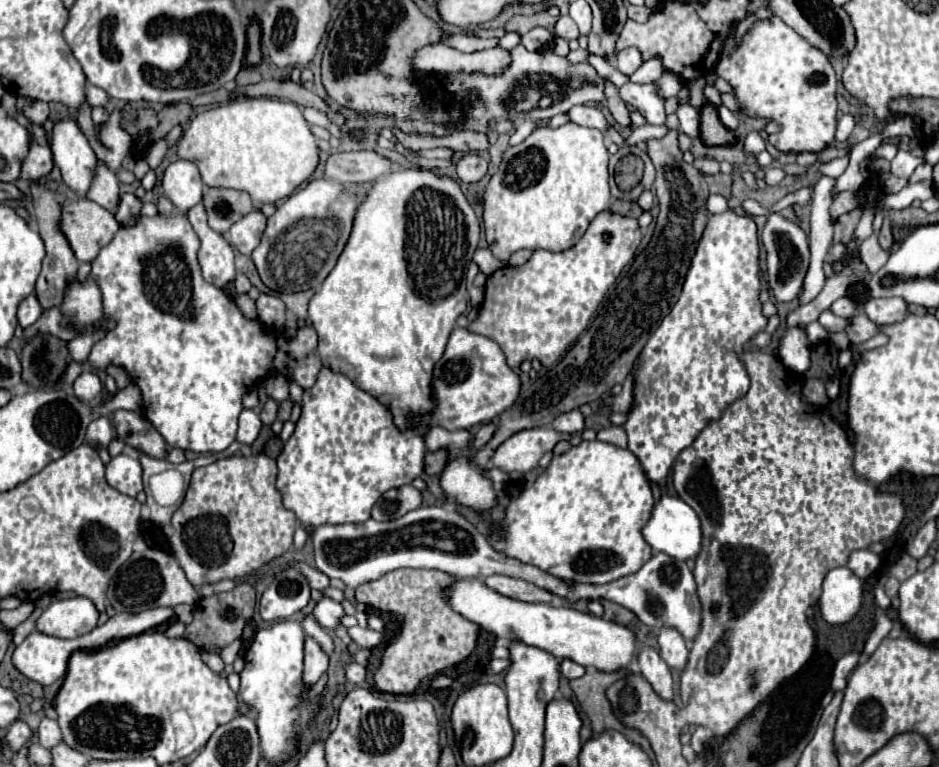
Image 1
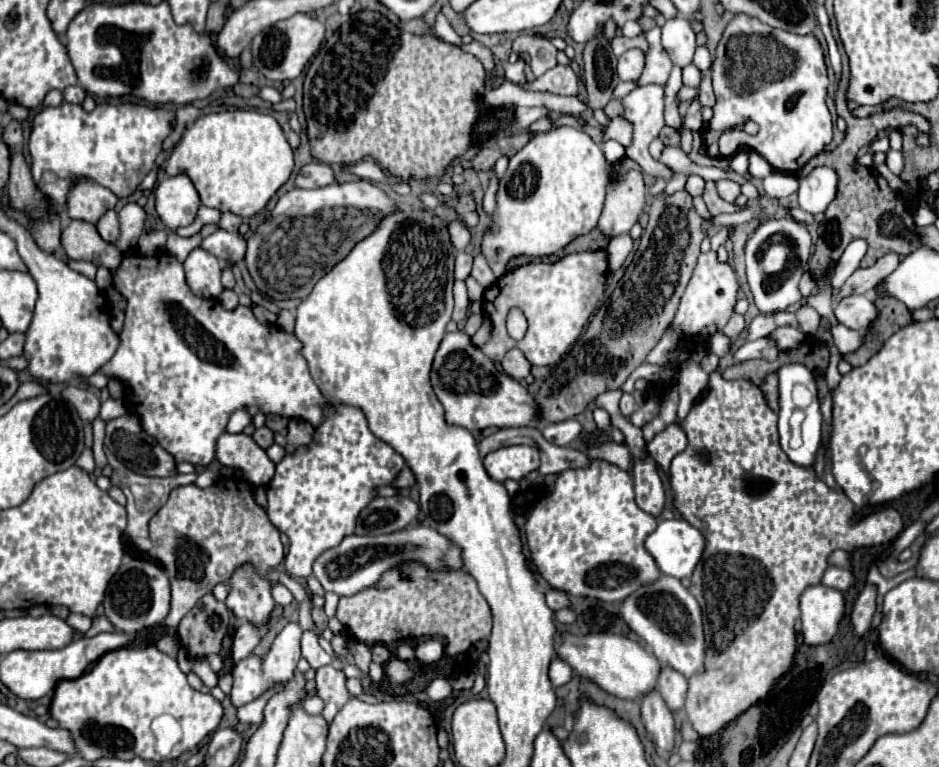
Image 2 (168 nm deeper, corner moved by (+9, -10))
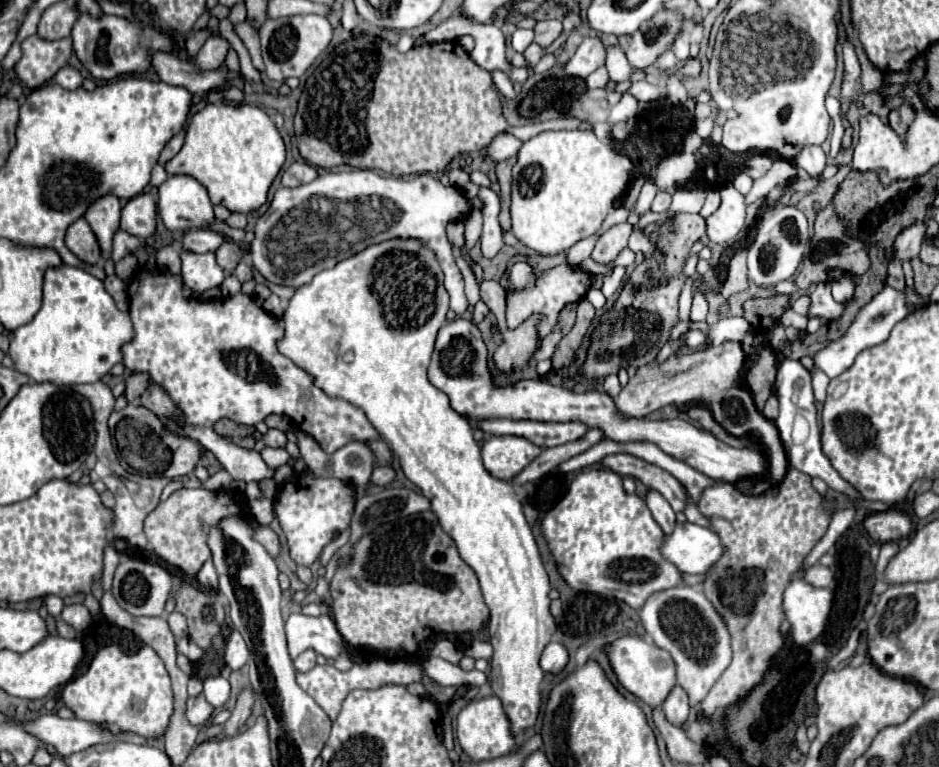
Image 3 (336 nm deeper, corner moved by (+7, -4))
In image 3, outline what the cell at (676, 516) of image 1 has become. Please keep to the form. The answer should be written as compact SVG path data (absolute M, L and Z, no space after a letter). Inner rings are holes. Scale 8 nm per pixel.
M677 523L671 535L665 535L661 555L681 573L705 573L723 553L719 537L695 523Z

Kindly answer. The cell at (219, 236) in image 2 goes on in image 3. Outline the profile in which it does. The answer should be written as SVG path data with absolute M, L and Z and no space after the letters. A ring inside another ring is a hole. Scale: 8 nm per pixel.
M199 229L199 231L191 231L185 237L181 237L181 243L187 251L193 251L193 253L207 253L207 251L215 253L219 245L225 243L225 237L215 231Z

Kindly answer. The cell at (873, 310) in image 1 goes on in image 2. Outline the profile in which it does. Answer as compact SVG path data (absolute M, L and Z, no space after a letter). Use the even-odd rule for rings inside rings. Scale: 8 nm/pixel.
M849 295L843 297L835 309L835 319L849 327L849 329L857 329L857 331L867 331L873 323L873 319L877 317L877 309L873 307L873 301L867 295Z

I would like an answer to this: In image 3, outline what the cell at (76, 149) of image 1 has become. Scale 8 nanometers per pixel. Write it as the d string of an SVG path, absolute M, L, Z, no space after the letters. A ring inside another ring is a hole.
M107 195L107 197L99 197L99 201L93 201L87 209L87 213L83 215L93 233L99 239L103 257L107 259L111 255L111 239L113 233L119 229L119 217L121 217L121 205L119 199L115 195Z

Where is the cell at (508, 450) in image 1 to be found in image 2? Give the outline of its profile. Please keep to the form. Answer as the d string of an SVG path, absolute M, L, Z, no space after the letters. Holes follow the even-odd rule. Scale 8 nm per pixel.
M529 445L501 447L489 453L483 461L489 477L495 481L507 481L507 479L519 481L541 465L539 451Z

